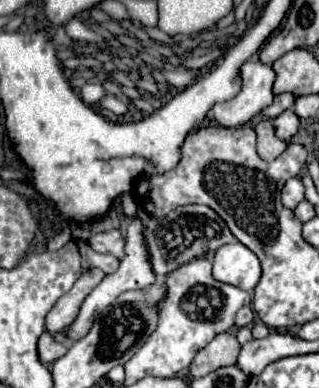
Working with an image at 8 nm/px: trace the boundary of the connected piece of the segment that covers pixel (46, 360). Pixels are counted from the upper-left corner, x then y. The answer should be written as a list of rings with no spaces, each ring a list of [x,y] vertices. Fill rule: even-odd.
[[[48,331],[42,333],[42,337],[38,339],[38,357],[44,365],[54,363],[56,359],[60,359],[66,353],[66,347],[62,343],[56,343],[52,339],[52,335]]]

